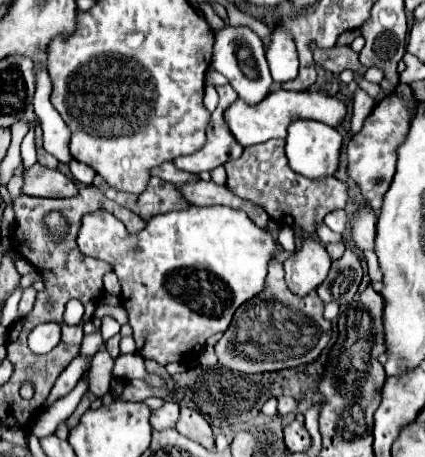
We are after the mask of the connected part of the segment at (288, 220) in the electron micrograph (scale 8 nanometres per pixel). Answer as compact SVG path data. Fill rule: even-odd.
M267 140L263 144L255 144L243 150L241 158L225 162L227 170L227 188L239 198L251 200L283 226L299 226L305 232L313 232L315 222L323 220L329 212L341 210L349 202L347 184L337 180L335 176L311 180L297 172L293 172L283 154L285 140Z

